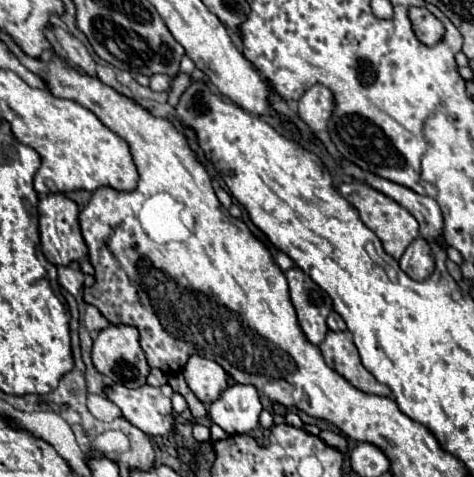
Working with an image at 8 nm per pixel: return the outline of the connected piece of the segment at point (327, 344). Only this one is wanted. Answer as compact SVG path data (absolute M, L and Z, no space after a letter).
M328 331L324 343L320 345L320 351L324 355L324 361L360 391L382 397L392 395L392 391L386 385L378 383L360 363L360 355L350 331Z

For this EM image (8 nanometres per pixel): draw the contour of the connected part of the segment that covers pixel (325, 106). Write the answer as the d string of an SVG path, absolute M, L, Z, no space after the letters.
M324 85L310 87L298 101L298 119L312 133L322 133L332 115L332 93Z

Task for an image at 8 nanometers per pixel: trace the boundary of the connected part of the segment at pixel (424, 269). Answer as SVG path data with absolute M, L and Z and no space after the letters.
M414 239L400 259L400 269L414 281L422 281L434 271L434 253L432 247L422 239Z

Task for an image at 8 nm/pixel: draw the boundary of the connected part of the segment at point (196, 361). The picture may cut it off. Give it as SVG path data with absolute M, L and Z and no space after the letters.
M192 355L184 365L182 373L186 377L188 387L204 405L214 403L220 397L220 393L228 387L226 371L218 363L200 355Z

